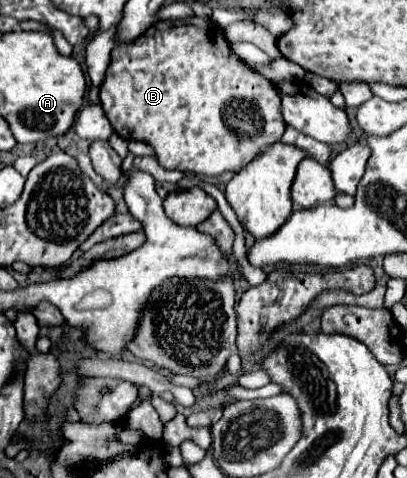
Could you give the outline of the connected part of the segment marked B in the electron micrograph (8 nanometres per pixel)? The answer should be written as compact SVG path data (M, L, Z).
M191 16L187 20L157 20L137 40L133 40L129 44L119 44L111 54L111 64L109 64L109 70L107 70L105 80L99 90L101 90L101 94L99 94L101 106L105 110L105 116L111 122L113 130L125 140L141 140L141 142L147 142L149 146L153 146L153 150L157 154L157 162L169 170L191 170L195 174L205 174L205 176L221 176L225 172L237 172L247 162L251 162L263 148L279 142L285 132L285 120L281 116L281 98L277 94L277 88L269 80L265 80L263 76L259 76L257 72L253 72L251 68L247 68L243 64L243 60L229 48L227 40L223 36L223 28L219 24L215 24L211 18Z

